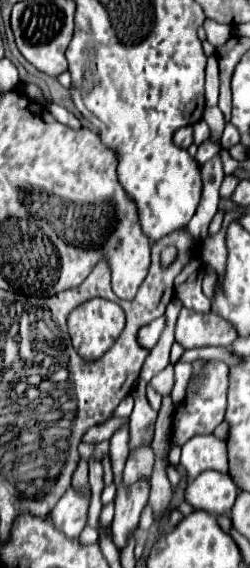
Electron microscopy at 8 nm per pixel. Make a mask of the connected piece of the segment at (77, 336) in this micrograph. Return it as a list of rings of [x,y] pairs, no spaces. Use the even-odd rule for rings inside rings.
[[[93,298],[87,304],[75,308],[67,324],[75,350],[85,360],[97,360],[121,334],[125,314],[119,304],[103,298]]]

